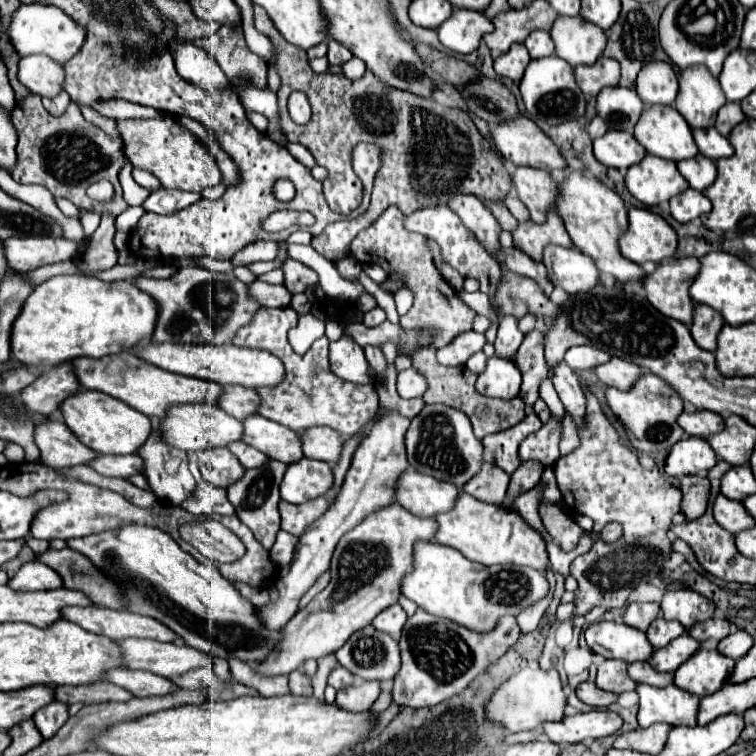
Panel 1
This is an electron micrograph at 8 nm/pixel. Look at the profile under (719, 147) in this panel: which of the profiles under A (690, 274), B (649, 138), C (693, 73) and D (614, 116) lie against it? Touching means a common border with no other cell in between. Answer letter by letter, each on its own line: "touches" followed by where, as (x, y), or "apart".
A: apart
B: touches (695, 141)
C: touches (703, 128)
D: apart

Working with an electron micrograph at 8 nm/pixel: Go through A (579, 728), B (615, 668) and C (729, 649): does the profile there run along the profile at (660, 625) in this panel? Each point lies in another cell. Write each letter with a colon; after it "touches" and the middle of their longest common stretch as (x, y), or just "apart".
A: apart
B: apart
C: apart

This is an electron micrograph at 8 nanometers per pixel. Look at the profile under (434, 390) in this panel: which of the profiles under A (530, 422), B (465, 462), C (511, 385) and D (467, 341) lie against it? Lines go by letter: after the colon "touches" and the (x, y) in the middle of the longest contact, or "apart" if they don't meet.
A: touches (507, 428)
B: touches (459, 410)
C: touches (490, 396)
D: touches (442, 364)

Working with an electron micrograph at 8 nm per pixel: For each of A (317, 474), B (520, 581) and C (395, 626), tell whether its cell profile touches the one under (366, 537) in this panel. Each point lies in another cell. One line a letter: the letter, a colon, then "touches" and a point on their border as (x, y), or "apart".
A: apart
B: touches (413, 562)
C: touches (383, 610)

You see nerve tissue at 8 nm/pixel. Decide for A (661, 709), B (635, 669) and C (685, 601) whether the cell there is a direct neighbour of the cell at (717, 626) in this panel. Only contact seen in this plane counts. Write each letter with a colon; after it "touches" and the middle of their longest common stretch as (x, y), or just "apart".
A: apart
B: apart
C: touches (700, 621)

